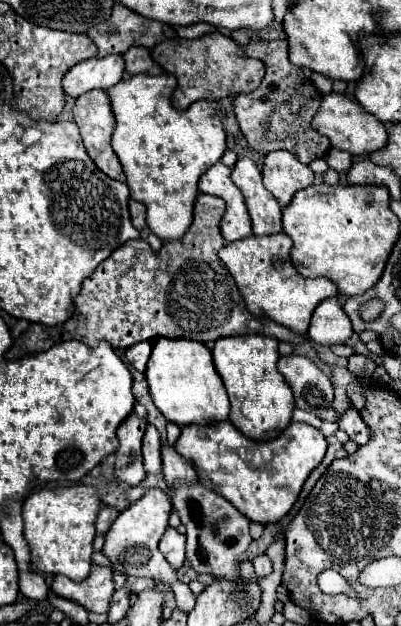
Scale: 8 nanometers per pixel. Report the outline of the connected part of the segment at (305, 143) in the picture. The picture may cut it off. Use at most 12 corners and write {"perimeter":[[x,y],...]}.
{"perimeter":[[287,40],[249,42],[261,86],[233,100],[249,146],[309,164],[331,142],[313,132],[323,96]]}

